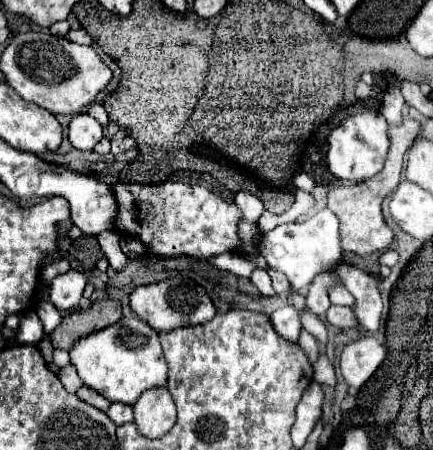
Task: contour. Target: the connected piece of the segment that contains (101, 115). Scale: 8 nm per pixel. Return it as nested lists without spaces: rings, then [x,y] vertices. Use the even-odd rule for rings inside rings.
[[[93,104],[93,106],[89,106],[87,114],[91,114],[101,126],[107,126],[107,124],[109,124],[109,118],[107,118],[107,112],[105,112],[103,104]]]

